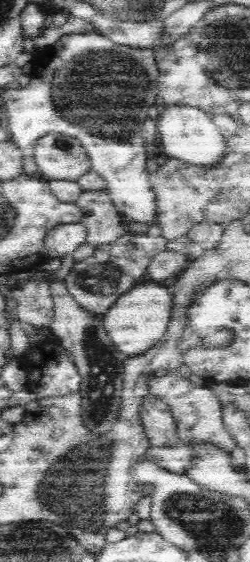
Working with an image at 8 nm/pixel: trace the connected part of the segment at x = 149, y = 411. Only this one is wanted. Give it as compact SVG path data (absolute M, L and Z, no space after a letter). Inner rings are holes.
M149 395L145 399L141 419L143 419L145 435L149 437L149 441L155 449L157 447L171 449L171 447L177 447L181 443L177 419L175 419L173 411L165 403L155 399L153 395Z

